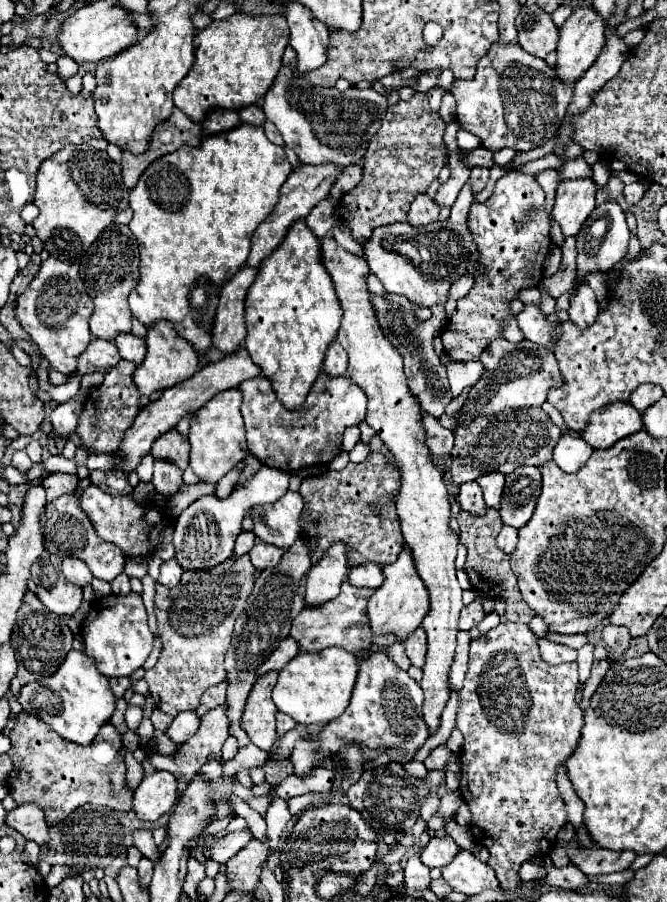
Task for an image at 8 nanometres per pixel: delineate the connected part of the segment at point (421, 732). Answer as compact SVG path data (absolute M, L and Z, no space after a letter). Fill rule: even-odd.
M383 651L369 655L359 665L357 683L345 713L337 717L337 721L329 721L329 725L323 727L323 731L319 733L319 743L297 741L291 755L295 773L307 775L317 761L337 755L345 743L361 743L363 747L369 749L399 747L401 751L395 757L397 763L405 763L413 759L415 751L429 737L429 731L421 721L421 705L423 705L423 689L419 687L417 681L409 677L407 671L395 665L393 659Z

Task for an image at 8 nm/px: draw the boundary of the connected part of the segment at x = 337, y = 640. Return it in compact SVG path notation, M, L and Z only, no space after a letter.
M349 583L341 585L341 591L335 599L319 605L319 607L305 607L297 617L295 625L291 627L291 637L297 641L301 653L319 653L327 647L341 647L349 653L361 653L371 645L373 631L369 627L367 617L367 601L371 597L369 587L353 587Z

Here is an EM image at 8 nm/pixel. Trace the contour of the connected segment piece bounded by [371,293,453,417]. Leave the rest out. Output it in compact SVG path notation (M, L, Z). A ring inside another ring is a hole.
M371 293L371 303L375 307L375 315L377 315L377 321L385 333L385 337L403 357L405 377L407 377L411 393L421 401L421 407L425 413L429 413L433 417L441 417L445 413L447 403L453 399L445 365L439 361L439 355L435 353L435 347L433 347L433 339L439 337L441 329L447 325L445 309L443 307L431 309L433 317L427 321L419 321L415 315L415 305L409 303L405 297L397 297L391 293L385 293L385 295Z

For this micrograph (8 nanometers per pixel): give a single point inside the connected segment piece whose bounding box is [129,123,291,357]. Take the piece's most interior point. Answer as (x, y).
(194, 210)

